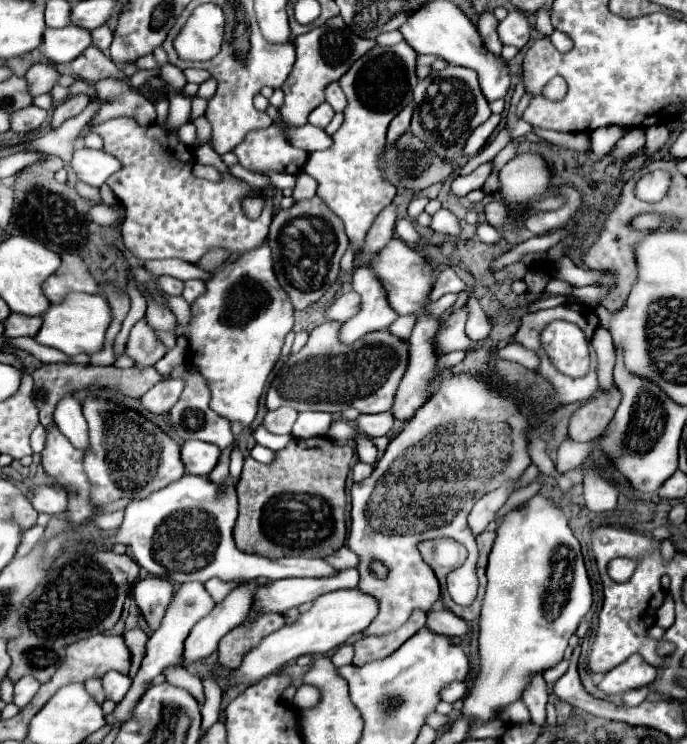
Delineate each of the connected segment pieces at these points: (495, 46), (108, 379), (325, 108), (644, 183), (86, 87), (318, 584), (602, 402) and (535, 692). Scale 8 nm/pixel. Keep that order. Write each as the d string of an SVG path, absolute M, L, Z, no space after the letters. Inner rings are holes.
M485 11L479 17L478 21L478 32L484 42L484 45L490 50L490 52L494 52L494 54L500 54L500 50L502 50L502 42L500 42L500 38L498 38L498 32L496 32L496 28L498 28L498 20L494 18L494 14L492 12Z
M46 364L46 366L40 366L38 370L32 372L32 378L34 378L34 402L36 402L36 408L40 412L40 422L44 426L50 426L54 420L52 420L52 412L58 404L58 400L64 396L64 394L74 394L76 390L80 388L86 388L86 386L108 386L108 388L114 388L114 390L120 390L128 396L142 396L146 394L154 384L162 382L164 378L168 376L162 376L160 372L156 372L156 368L116 368L116 366L94 366L94 364Z
M324 102L324 104L320 104L318 108L314 108L314 110L310 112L310 116L308 116L308 124L318 126L318 128L326 128L326 126L330 124L332 116L334 116L334 110Z
M656 170L656 172L650 172L650 174L644 174L634 192L640 200L660 200L660 196L664 196L668 192L668 186L670 186L670 174L664 172L664 170Z
M78 80L69 87L70 95L86 94L91 99L96 99L97 92L93 85L85 81Z
M338 570L334 576L326 578L284 578L270 582L266 586L258 588L258 594L254 598L254 606L258 606L264 614L278 612L292 606L300 606L304 602L312 602L318 596L334 590L350 590L358 584L358 570Z
M616 386L612 390L600 392L594 398L586 400L570 416L570 424L568 424L570 438L574 438L574 442L596 440L606 430L620 400L622 400L622 392Z
M536 676L532 684L524 690L522 702L528 706L532 714L532 722L538 726L546 726L546 700L548 700L546 682L542 676Z

